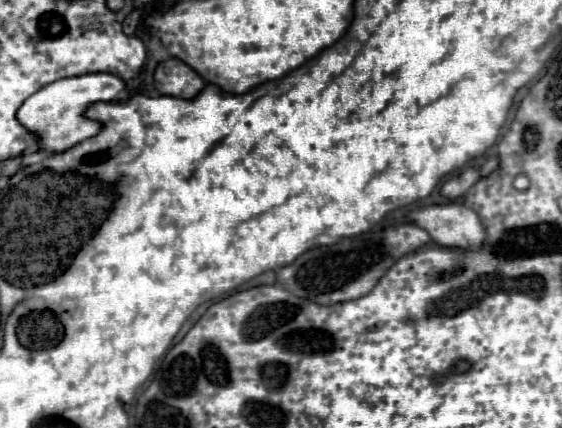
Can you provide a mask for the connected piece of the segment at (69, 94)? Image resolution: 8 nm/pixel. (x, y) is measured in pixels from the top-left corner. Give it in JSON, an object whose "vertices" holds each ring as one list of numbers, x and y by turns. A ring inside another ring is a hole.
{"vertices":[[87,73,87,75,57,79,41,87,37,93,33,93,29,99,23,101,23,105,17,109,17,121,37,137,39,151,63,153,73,145,81,143,83,139,99,133,101,125,97,121,87,119,85,109,95,101,115,101,123,87,125,83,111,73]]}

